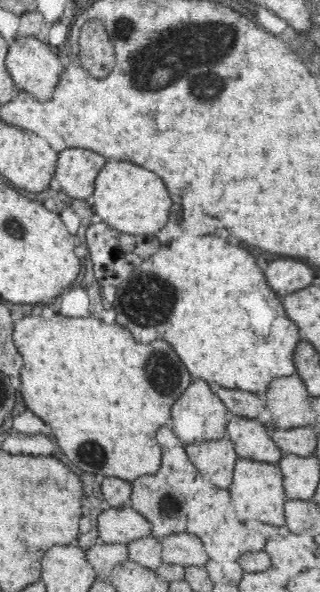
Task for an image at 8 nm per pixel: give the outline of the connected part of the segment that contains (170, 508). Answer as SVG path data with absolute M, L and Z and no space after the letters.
M170 425L157 429L155 435L161 447L161 465L155 475L143 475L131 481L130 507L142 513L151 526L152 536L163 539L171 534L189 533L187 519L193 517L193 497L197 497L197 479L205 477L205 473L197 471L193 462L185 452L184 443L176 436Z

